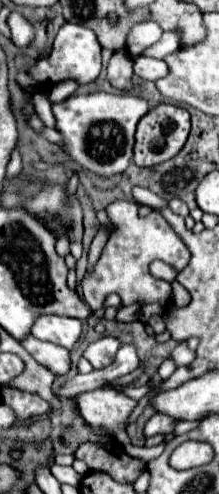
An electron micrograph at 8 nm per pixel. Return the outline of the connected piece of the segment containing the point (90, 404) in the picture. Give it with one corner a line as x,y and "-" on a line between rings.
94,389
78,395
78,409
88,425
96,429
106,429
124,449
130,447
126,435
126,423
134,407
138,405
134,399
124,395
118,389

